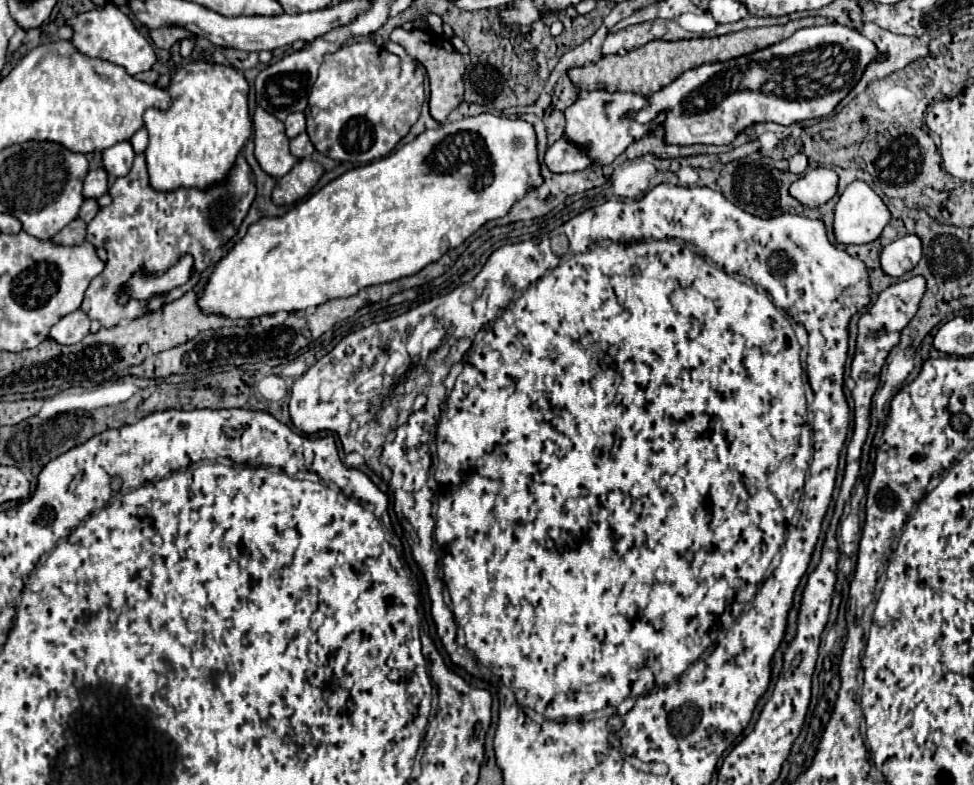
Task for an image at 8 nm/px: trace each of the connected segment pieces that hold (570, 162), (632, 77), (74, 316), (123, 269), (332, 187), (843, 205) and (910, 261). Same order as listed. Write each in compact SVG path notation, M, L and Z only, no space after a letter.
M559 139L555 145L551 145L545 153L545 165L551 173L571 173L571 171L583 171L591 165L591 159L583 149L575 149L569 141Z
M793 19L785 25L775 27L759 27L759 29L743 29L737 33L713 37L713 39L683 39L683 41L651 41L645 47L633 49L625 55L603 55L597 63L583 65L577 69L569 69L569 79L585 91L627 91L637 95L647 95L663 89L663 85L669 85L675 77L679 77L683 71L693 69L703 63L717 63L717 61L729 61L741 55L755 53L759 49L765 49L769 45L775 45L787 37L791 37L797 29L809 27L809 19Z
M75 311L63 317L59 323L55 323L49 331L49 339L57 341L59 345L75 345L89 333L89 321L83 317L83 313Z
M135 155L129 175L119 177L109 189L109 195L113 197L113 203L103 207L87 227L87 241L97 249L103 247L107 251L107 265L105 271L91 281L81 303L81 311L89 315L89 319L97 319L103 327L131 321L147 311L147 303L141 301L129 301L125 307L115 301L117 291L135 271L163 273L175 265L183 253L193 255L197 273L205 271L215 261L219 249L237 233L247 215L255 199L255 179L245 157L239 155L225 183L205 191L177 189L161 193L149 185L145 155Z
M481 113L477 117L465 117L461 121L445 123L439 129L423 131L411 143L403 145L401 149L389 153L387 157L383 157L379 161L373 161L373 163L367 163L363 167L355 167L355 169L343 173L341 177L333 179L331 183L327 183L317 193L309 195L305 201L297 203L285 215L281 215L281 217L261 217L253 225L249 225L245 237L241 241L237 241L227 251L227 255L221 257L219 263L215 263L205 289L201 289L197 293L197 307L205 315L223 315L223 317L229 317L229 319L253 319L253 317L261 317L261 315L273 315L277 311L305 311L309 307L317 307L321 303L327 303L327 301L337 299L337 297L351 297L357 291L361 291L365 287L371 287L371 285L381 285L381 283L397 281L399 277L415 275L425 265L435 263L449 249L459 247L483 223L487 223L491 219L505 217L515 201L525 197L527 191L539 187L541 183L543 183L543 179L539 175L539 161L537 161L537 149L535 149L535 131L533 131L533 125L529 125L527 121L505 119L505 117L497 117L497 115L491 115L491 113Z
M853 181L843 195L839 197L837 205L835 205L835 239L837 243L855 243L855 245L863 245L863 243L871 243L875 241L885 225L891 221L891 213L887 209L887 205L883 203L883 199L863 181Z
M905 235L889 243L881 253L881 267L891 277L901 277L911 271L921 257L921 241L917 235Z

